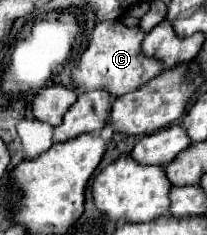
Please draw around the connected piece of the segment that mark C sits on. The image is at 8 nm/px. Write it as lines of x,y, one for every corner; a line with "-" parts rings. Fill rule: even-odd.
100,21
90,37
88,49
80,57
78,65
72,69
72,81
84,91
106,89
114,97
136,91
156,75
164,71
164,63
142,53
144,31
140,27
128,27
122,21

